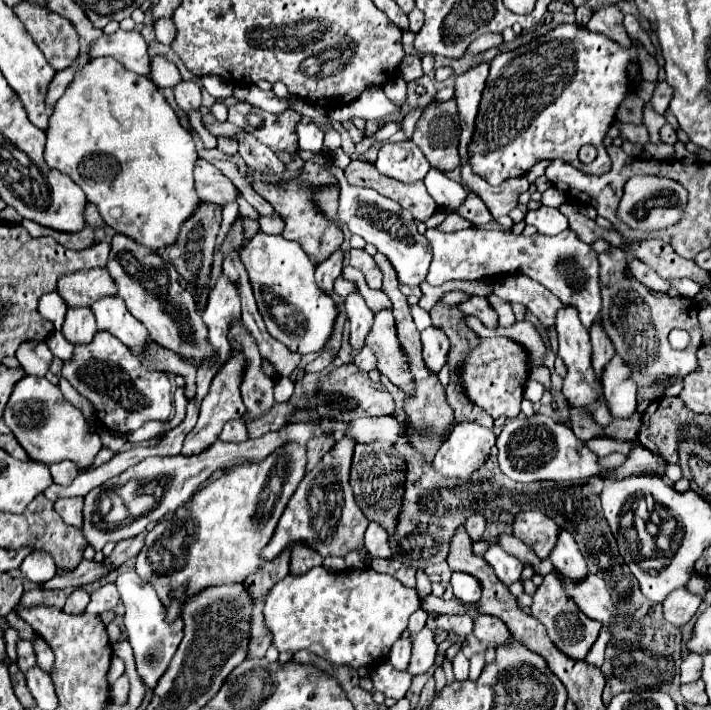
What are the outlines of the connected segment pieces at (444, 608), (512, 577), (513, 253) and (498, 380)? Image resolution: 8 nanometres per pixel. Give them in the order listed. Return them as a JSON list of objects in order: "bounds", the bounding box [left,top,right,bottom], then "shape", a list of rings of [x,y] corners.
[{"bounds":[421,597,463,615],"shape":[[[425,597],[421,599],[421,609],[427,611],[429,615],[433,613],[461,613],[463,609],[459,609],[459,603],[453,601],[445,601],[441,597]]]},{"bounds":[485,545,523,585],"shape":[[[491,545],[489,551],[485,553],[485,561],[495,569],[495,575],[497,575],[505,585],[511,585],[511,583],[519,581],[523,563],[517,561],[515,557],[509,557],[509,553],[505,553],[501,547]]]},{"bounds":[425,227,601,329],"shape":[[[437,227],[425,231],[425,239],[433,251],[431,269],[427,275],[429,285],[443,285],[449,279],[487,279],[501,275],[523,273],[541,285],[545,285],[563,303],[579,309],[581,323],[589,329],[601,309],[601,287],[599,287],[599,261],[591,245],[583,243],[571,229],[559,235],[519,235],[505,233],[501,229],[479,229],[469,227],[455,233],[445,233]]]},{"bounds":[459,337,529,419],"shape":[[[479,337],[479,345],[471,349],[471,353],[465,355],[465,361],[459,367],[459,385],[463,387],[467,399],[475,405],[479,405],[481,409],[485,409],[493,419],[505,415],[505,417],[517,417],[521,413],[521,399],[523,399],[523,389],[525,383],[529,379],[529,355],[527,351],[515,343],[509,337]]]}]

